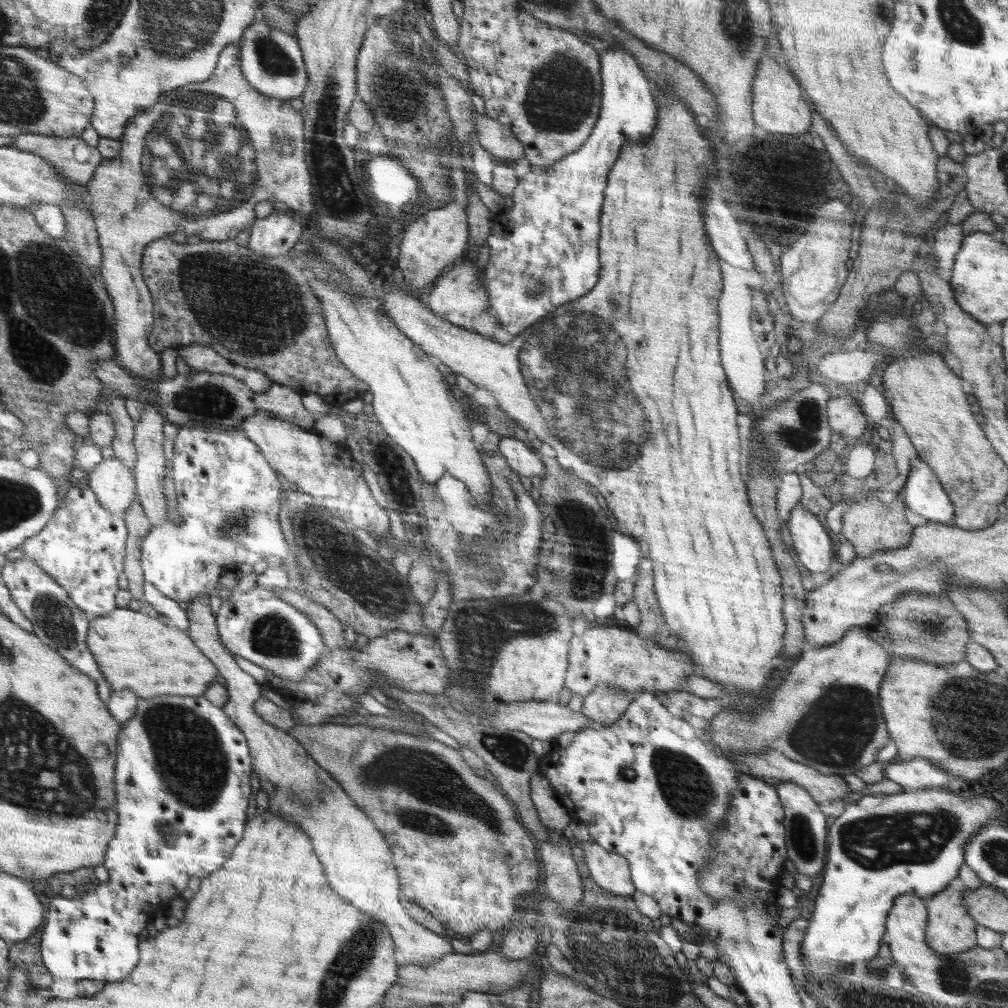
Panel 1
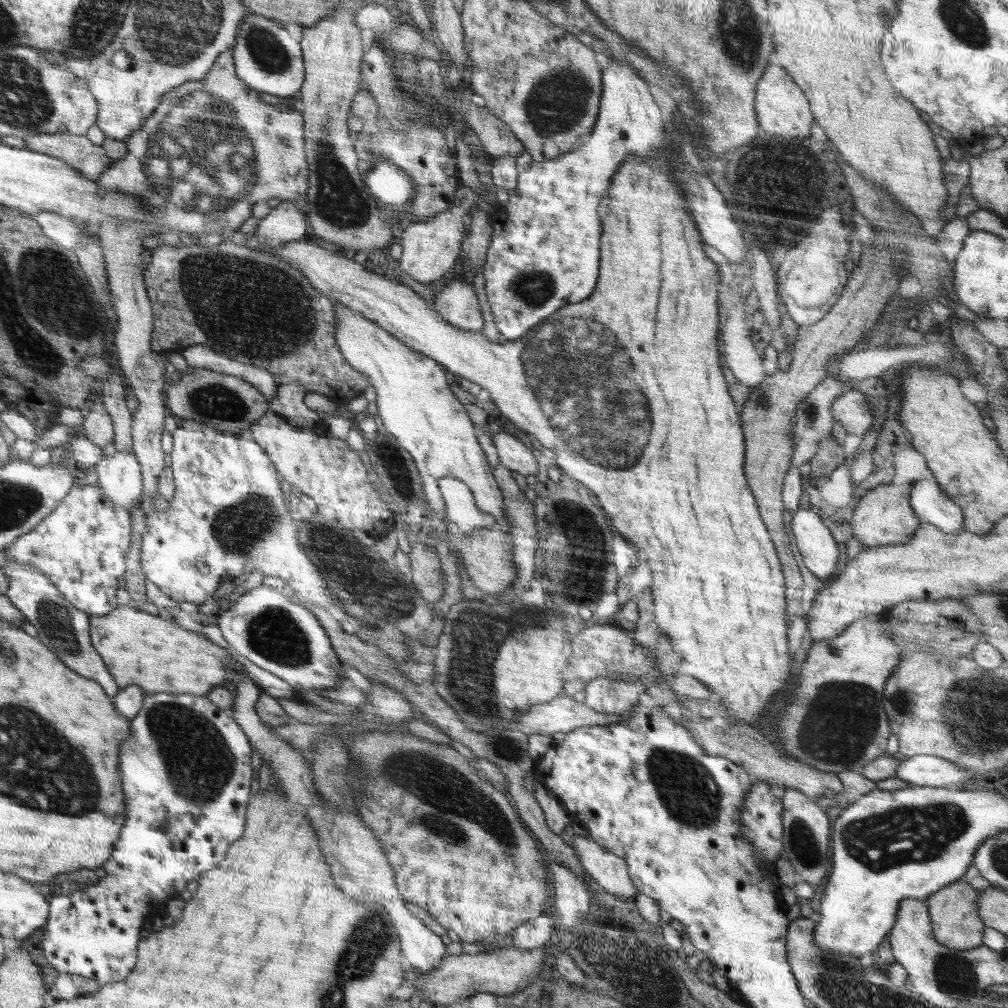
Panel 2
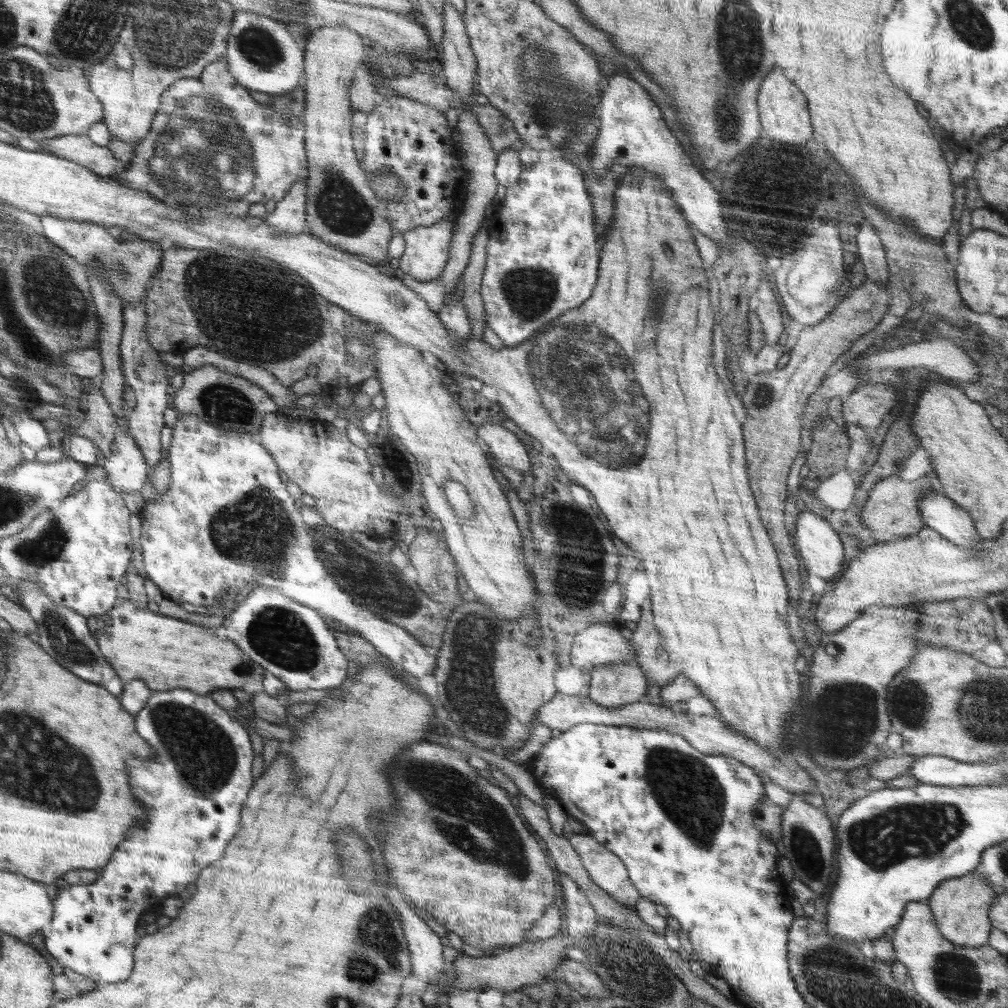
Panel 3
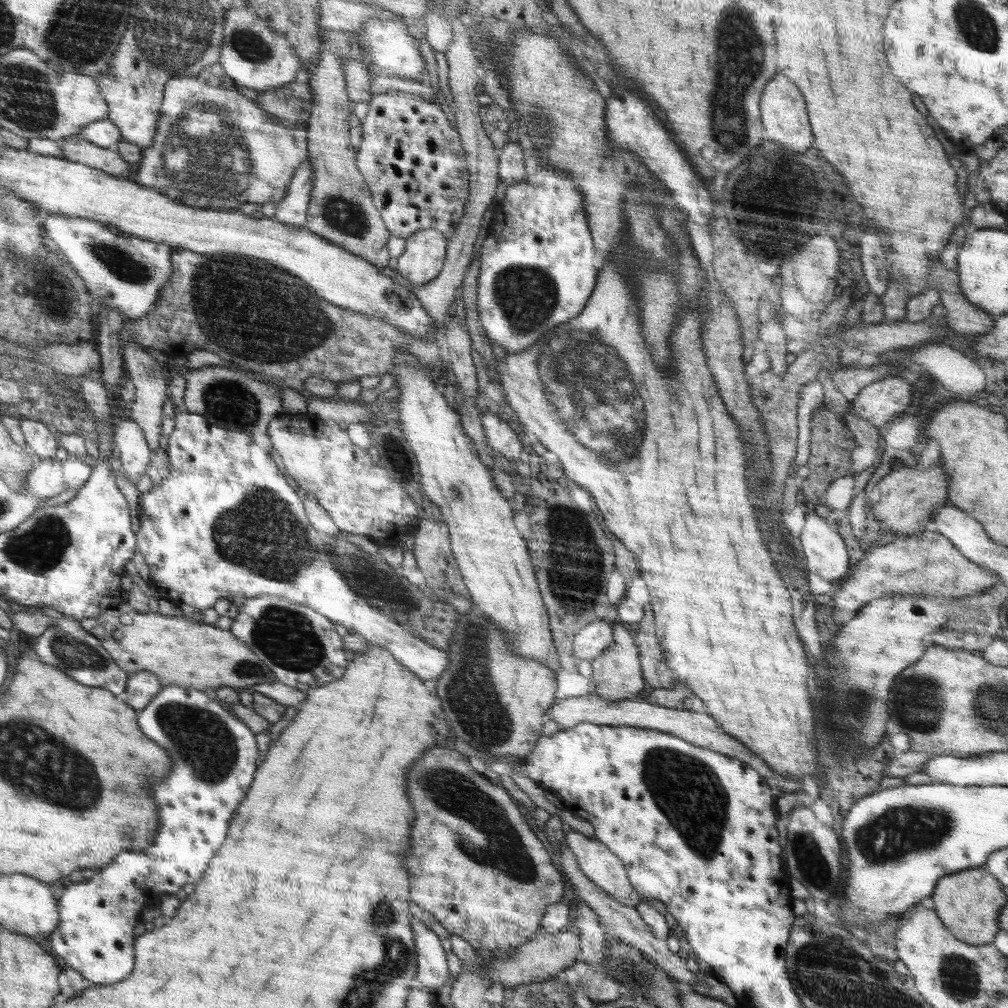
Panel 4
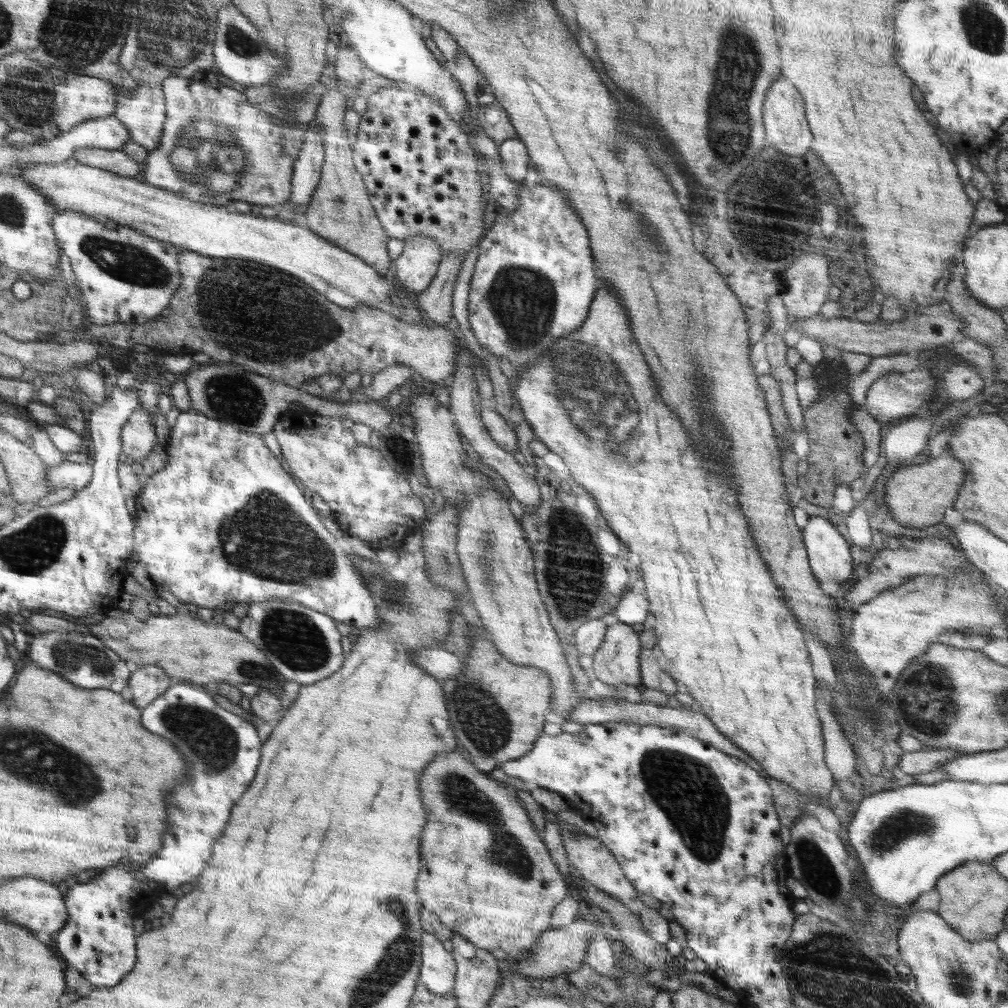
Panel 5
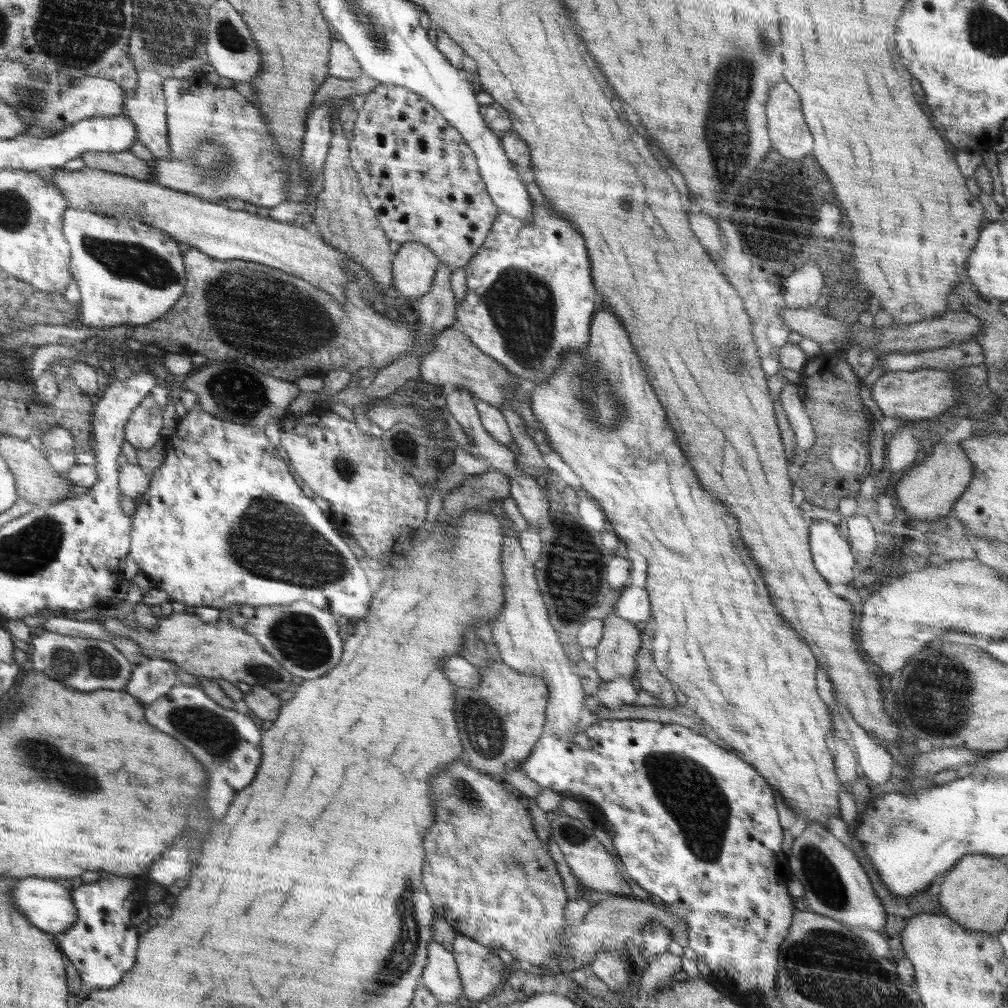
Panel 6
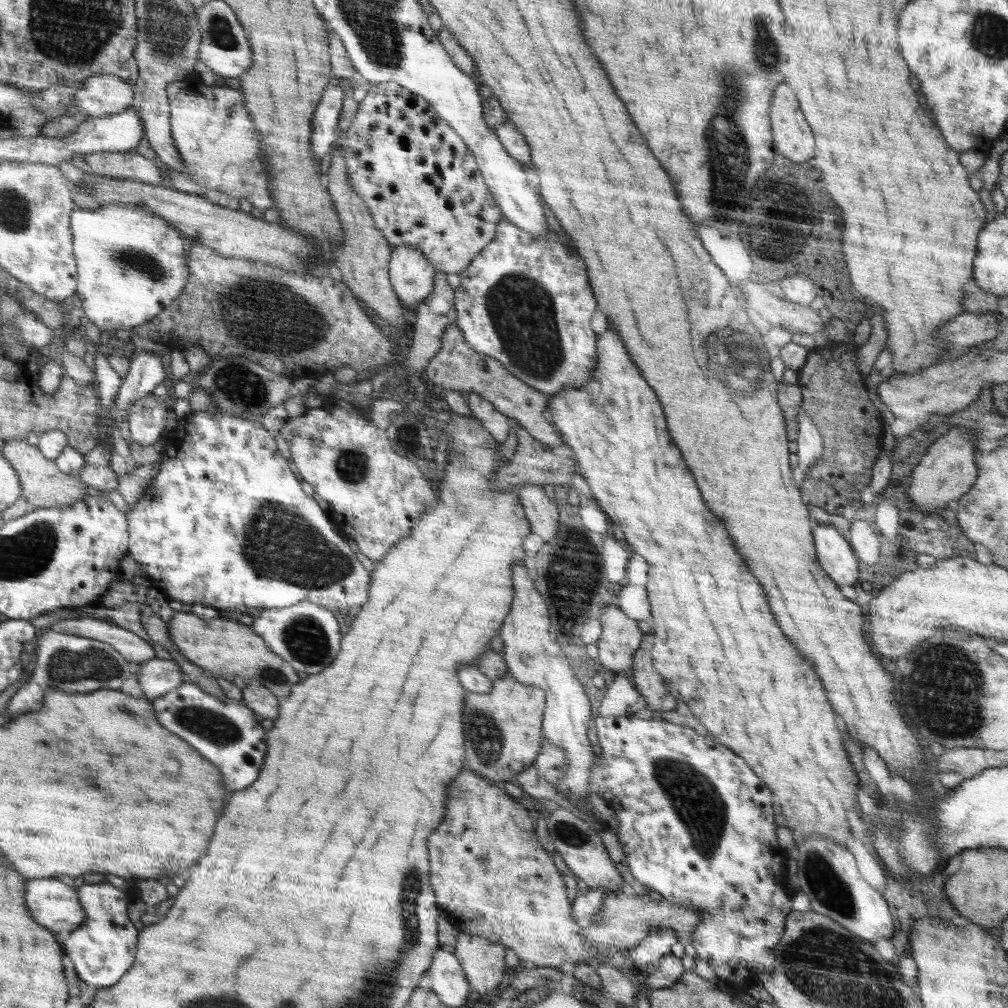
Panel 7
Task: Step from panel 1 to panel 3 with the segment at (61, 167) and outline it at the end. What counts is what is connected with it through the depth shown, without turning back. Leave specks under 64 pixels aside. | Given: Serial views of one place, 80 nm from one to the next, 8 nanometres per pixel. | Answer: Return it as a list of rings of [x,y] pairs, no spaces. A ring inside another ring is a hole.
[[[67,134],[62,137],[42,139],[41,144],[46,153],[80,163],[81,166],[88,167],[90,171],[97,172],[100,176],[114,176],[126,168],[108,146],[98,146],[85,134]]]

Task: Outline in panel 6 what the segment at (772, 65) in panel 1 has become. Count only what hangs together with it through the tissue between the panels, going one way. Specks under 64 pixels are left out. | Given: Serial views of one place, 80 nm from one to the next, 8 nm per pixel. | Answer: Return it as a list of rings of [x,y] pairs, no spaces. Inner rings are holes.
[[[780,82],[770,90],[766,104],[772,148],[786,158],[804,158],[812,152],[812,136],[802,116],[798,94]]]

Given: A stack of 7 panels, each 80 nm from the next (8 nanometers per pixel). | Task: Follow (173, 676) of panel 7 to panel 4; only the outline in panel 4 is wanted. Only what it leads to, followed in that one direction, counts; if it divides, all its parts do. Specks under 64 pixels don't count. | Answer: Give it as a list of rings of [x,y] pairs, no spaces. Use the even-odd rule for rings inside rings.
[[[142,671],[129,677],[129,684],[125,692],[120,694],[130,707],[137,712],[144,709],[149,702],[160,692],[160,682],[152,672]]]

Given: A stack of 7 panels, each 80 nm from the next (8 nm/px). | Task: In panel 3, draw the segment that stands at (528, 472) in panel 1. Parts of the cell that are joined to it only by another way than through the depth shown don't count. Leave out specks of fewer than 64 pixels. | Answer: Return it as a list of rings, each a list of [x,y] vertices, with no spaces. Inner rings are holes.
[[[498,416],[489,423],[482,423],[477,429],[498,464],[510,466],[523,474],[531,470],[532,463],[524,444],[517,435],[499,425]]]

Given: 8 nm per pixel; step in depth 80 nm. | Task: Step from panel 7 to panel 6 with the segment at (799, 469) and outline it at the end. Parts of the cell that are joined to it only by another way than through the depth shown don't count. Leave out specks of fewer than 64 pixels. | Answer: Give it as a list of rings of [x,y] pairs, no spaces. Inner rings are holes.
[[[787,381],[779,394],[779,399],[796,436],[798,449],[802,450],[800,455],[806,456],[814,448],[814,429],[809,414],[806,414],[804,402],[799,399],[796,384]]]

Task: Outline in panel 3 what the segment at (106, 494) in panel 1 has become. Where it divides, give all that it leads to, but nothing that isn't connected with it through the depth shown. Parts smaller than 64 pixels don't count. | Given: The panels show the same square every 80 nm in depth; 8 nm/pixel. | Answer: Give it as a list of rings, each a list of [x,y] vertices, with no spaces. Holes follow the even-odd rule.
[[[128,428],[118,430],[113,442],[116,452],[102,462],[106,478],[109,478],[118,493],[140,490],[150,477],[145,452],[138,447],[136,438],[129,433]]]

